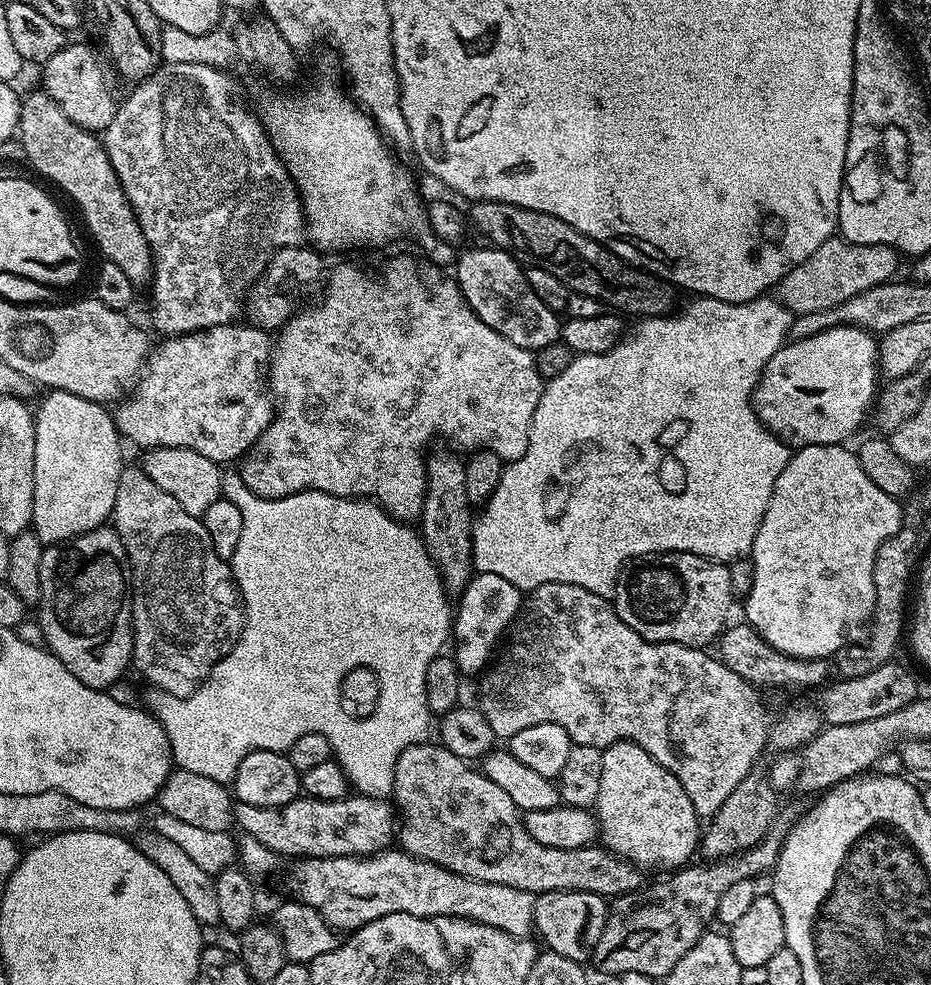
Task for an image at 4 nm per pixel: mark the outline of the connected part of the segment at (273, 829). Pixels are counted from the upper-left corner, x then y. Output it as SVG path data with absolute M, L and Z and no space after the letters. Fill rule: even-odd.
M349 794L334 802L297 798L281 808L237 803L234 824L252 839L249 841L261 848L268 848L280 858L370 856L385 851L391 845L388 844L391 840L393 843L398 828L393 805L387 799L359 794Z

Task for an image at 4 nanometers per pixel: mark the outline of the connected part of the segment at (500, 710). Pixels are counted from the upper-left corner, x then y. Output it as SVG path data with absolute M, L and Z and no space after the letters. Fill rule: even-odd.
M543 584L531 589L526 596L526 616L527 612L529 618L532 619L532 628L516 626L511 629L510 635L507 637L508 645L506 645L506 640L503 647L499 649L494 663L483 673L484 681L480 684L478 707L480 713L486 718L486 722L490 722L490 730L494 730L497 738L513 736L522 730L527 730L529 726L538 726L541 722L554 722L554 726L562 726L562 730L566 730L566 734L570 734L573 744L594 746L603 750L619 740L629 740L642 746L642 750L646 750L646 754L650 754L650 758L654 758L662 766L666 766L666 770L670 770L670 774L674 774L674 778L678 778L678 782L682 782L682 790L686 790L690 802L694 802L696 815L701 818L712 817L718 810L718 806L722 806L722 802L726 802L726 798L730 798L734 786L738 786L738 782L742 782L742 778L746 778L748 773L757 767L756 759L762 754L765 755L770 716L764 713L764 704L758 696L760 694L753 685L738 678L738 674L734 674L734 670L727 668L723 660L715 655L707 656L704 648L650 642L646 638L642 638L642 634L638 634L638 630L630 630L630 626L626 626L626 622L622 622L622 618L618 618L615 607L605 597L590 594L590 590L573 584Z

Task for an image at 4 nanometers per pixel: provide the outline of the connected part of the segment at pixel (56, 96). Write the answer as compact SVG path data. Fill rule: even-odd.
M68 42L62 50L58 50L58 54L43 61L42 68L42 90L58 106L58 110L62 110L62 114L66 114L74 126L82 126L82 130L87 132L104 133L116 113L118 96L112 93L108 85L108 76L104 73L104 64L99 54L88 44Z

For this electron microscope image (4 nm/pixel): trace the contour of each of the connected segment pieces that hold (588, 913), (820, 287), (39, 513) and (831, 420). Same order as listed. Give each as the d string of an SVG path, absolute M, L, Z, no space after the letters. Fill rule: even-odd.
M546 891L537 895L534 908L533 929L546 942L545 947L563 957L581 962L587 961L595 953L598 938L608 921L610 904L598 894L574 891Z
M843 238L822 242L806 262L794 266L778 285L778 296L784 307L796 316L814 314L823 308L833 308L854 294L862 294L879 284L889 283L896 272L898 253L895 248L881 244L852 244Z
M52 390L47 395L34 412L34 502L30 528L43 545L51 546L101 527L111 517L118 478L122 478L126 460L113 413L105 405L69 392Z
M840 324L837 328L822 330L810 338L792 340L791 342L785 343L784 347L778 349L774 354L774 358L770 358L770 362L764 368L764 375L756 383L756 393L752 395L752 406L755 408L758 418L763 422L764 426L789 446L804 448L808 444L844 444L863 426L864 419L867 416L869 419L870 413L873 411L874 401L878 396L876 376L878 377L877 337L873 333L866 331L865 328L854 328L846 324Z

